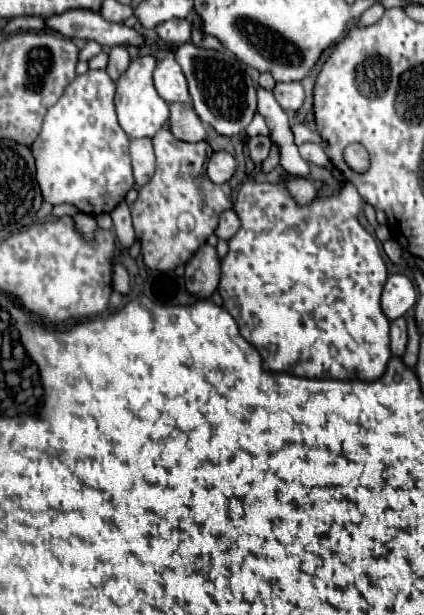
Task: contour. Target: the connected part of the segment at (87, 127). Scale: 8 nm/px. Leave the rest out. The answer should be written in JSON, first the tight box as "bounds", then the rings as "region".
{"bounds":[32,70,134,216],"region":[[[88,70],[82,76],[76,76],[60,100],[46,112],[42,122],[42,132],[32,144],[32,156],[36,160],[36,182],[40,184],[40,192],[44,202],[56,204],[72,204],[78,212],[100,216],[112,212],[134,186],[130,156],[128,156],[128,136],[118,126],[114,112],[114,82],[104,70]]]}

